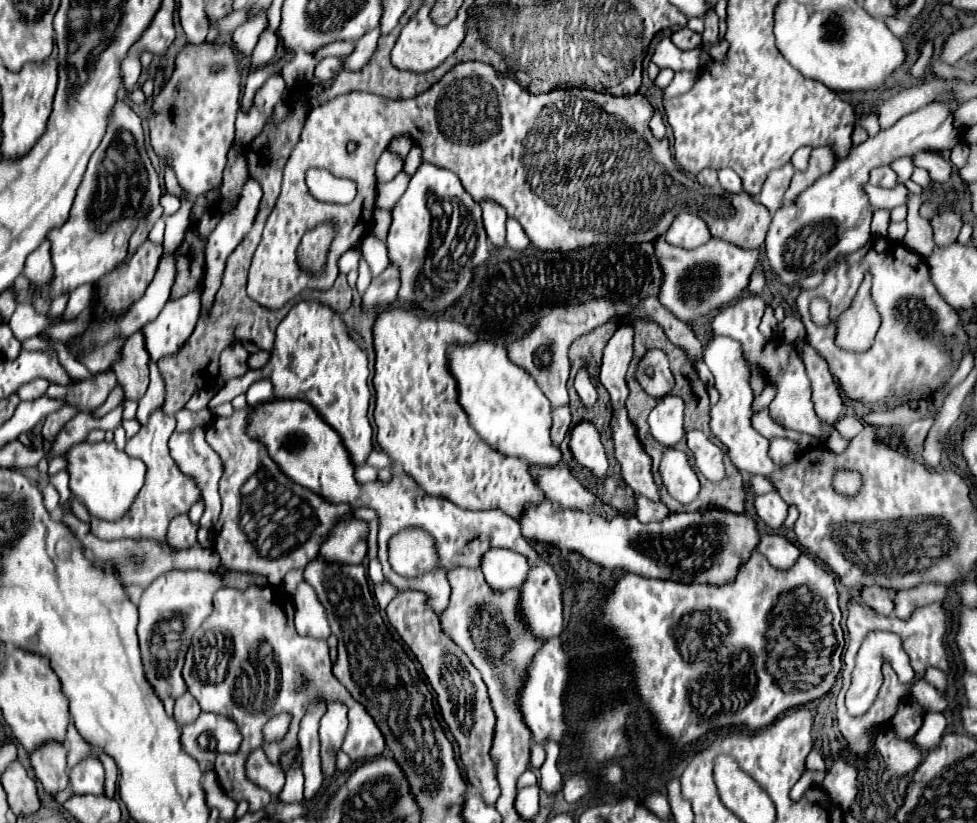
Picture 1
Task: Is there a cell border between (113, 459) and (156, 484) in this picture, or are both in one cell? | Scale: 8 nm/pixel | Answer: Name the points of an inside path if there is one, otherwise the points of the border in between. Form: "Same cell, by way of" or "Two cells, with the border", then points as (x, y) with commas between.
Two cells, with the border (126, 513), (134, 505), (135, 499), (139, 496), (143, 485), (146, 485), (148, 471), (143, 461), (129, 457), (125, 450)

